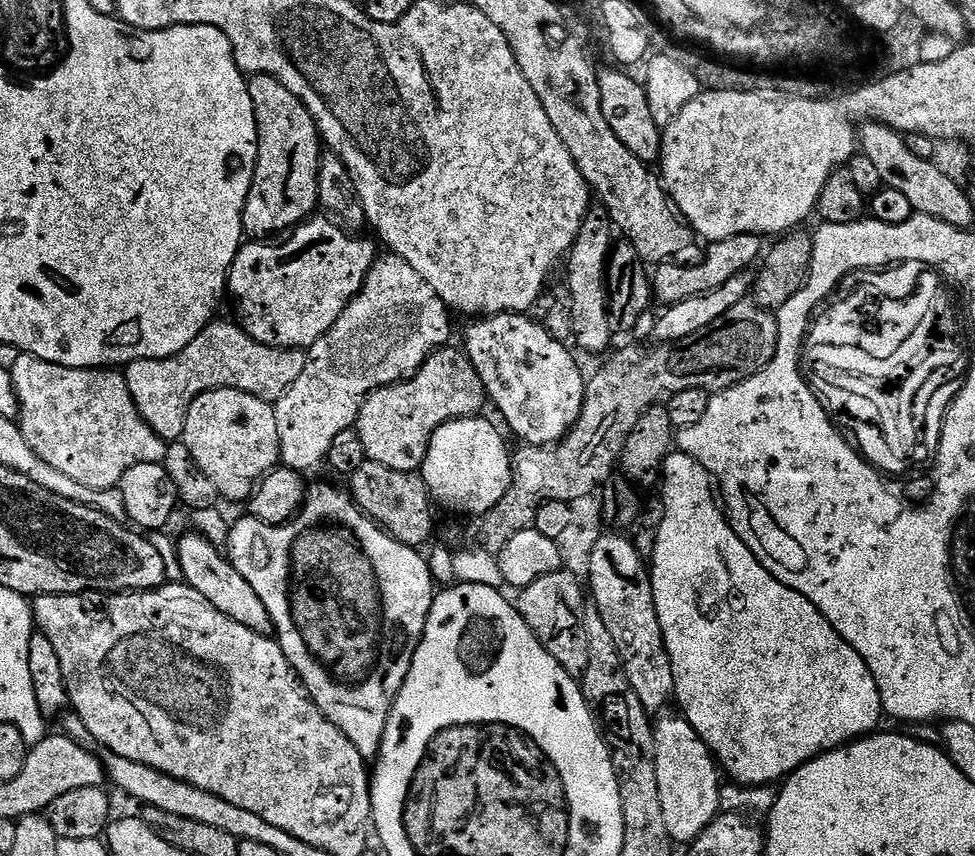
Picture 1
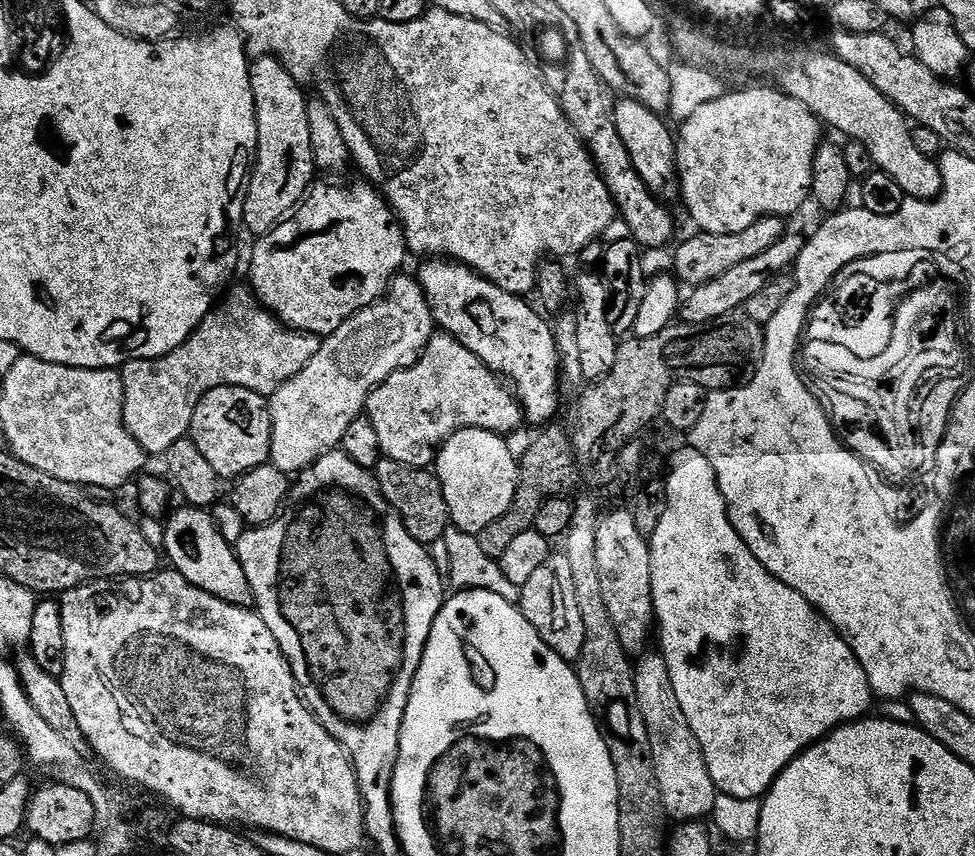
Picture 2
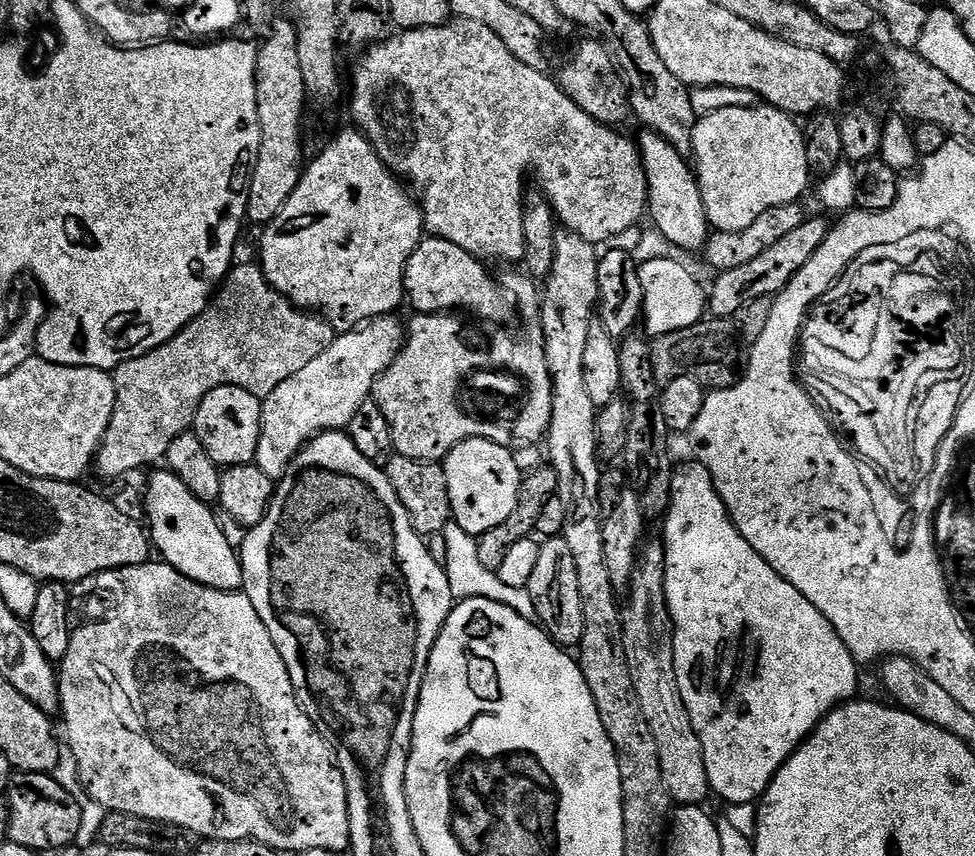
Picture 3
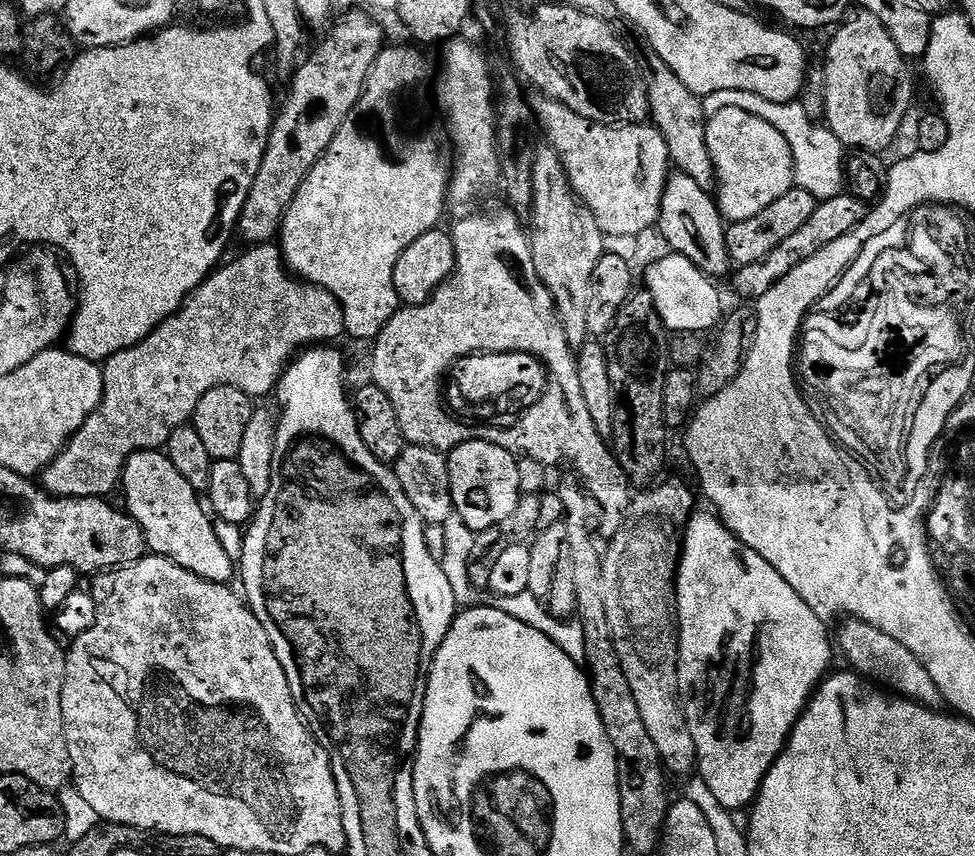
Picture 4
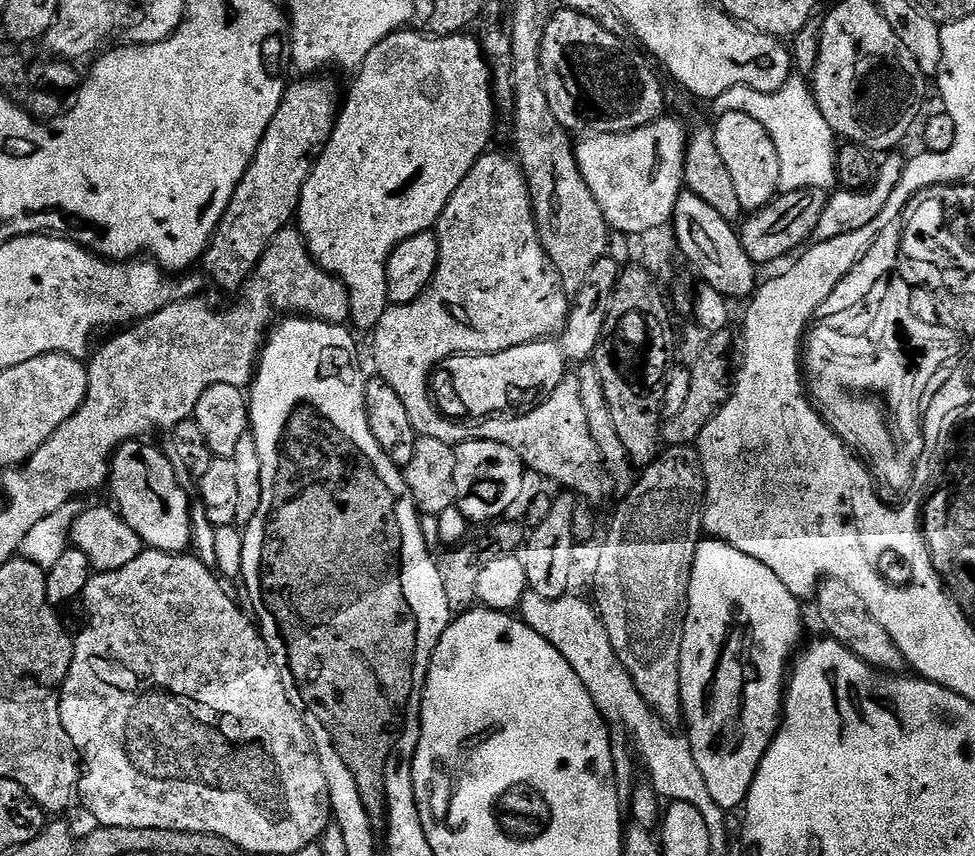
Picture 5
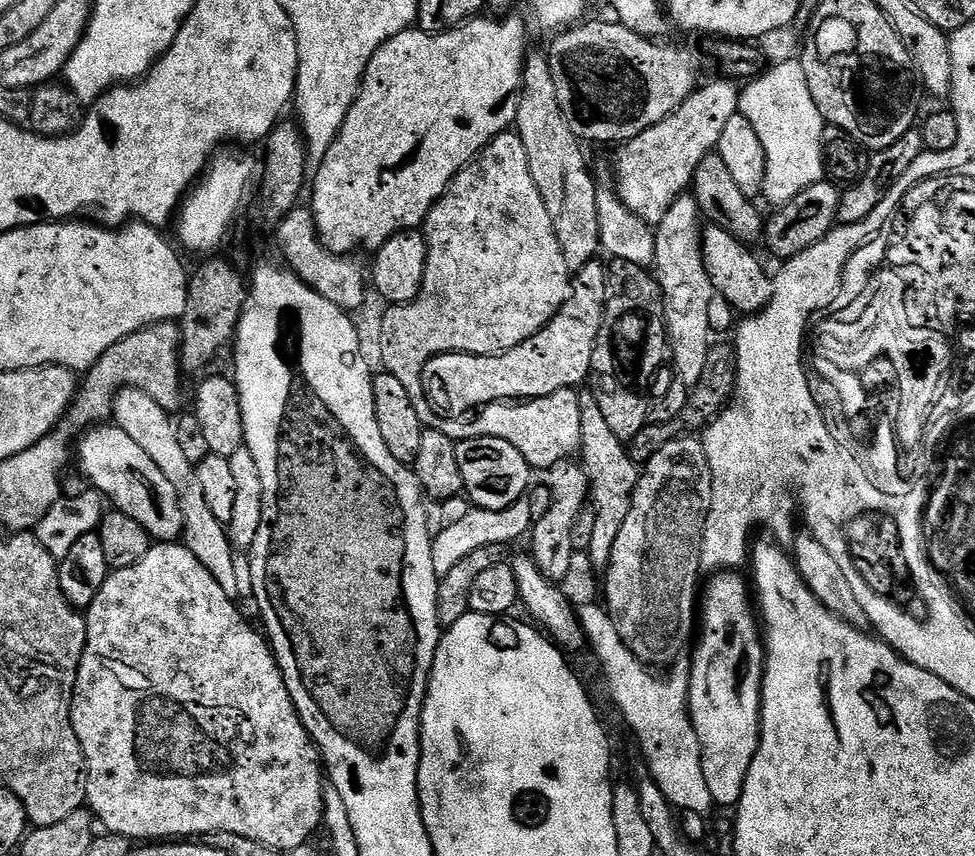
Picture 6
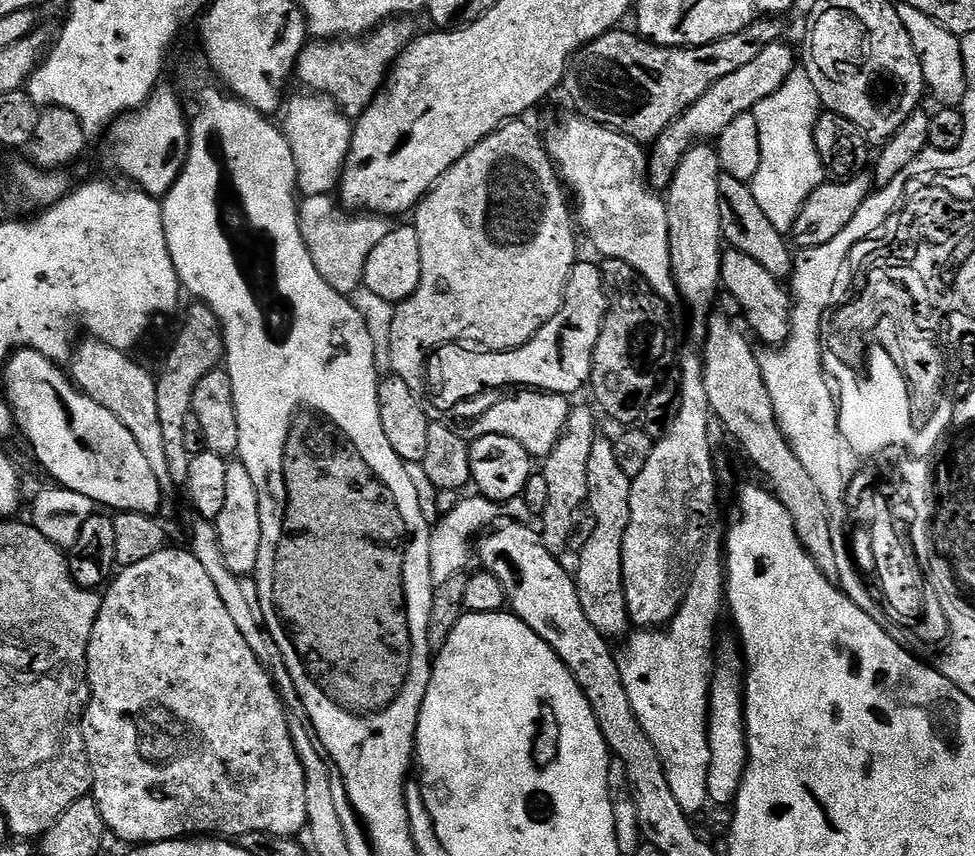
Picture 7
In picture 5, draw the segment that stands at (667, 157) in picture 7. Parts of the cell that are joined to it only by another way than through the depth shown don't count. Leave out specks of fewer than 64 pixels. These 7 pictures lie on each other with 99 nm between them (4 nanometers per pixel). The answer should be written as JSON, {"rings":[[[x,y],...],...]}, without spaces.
{"rings":[[[661,118],[655,124],[647,124],[629,132],[601,136],[588,134],[581,139],[584,140],[581,144],[579,141],[575,145],[576,161],[582,178],[586,186],[590,186],[590,194],[594,194],[598,206],[602,206],[602,214],[613,233],[624,232],[625,237],[640,235],[671,221],[680,193],[685,191],[684,157],[688,150],[689,135],[689,129],[684,129],[682,121]]]}

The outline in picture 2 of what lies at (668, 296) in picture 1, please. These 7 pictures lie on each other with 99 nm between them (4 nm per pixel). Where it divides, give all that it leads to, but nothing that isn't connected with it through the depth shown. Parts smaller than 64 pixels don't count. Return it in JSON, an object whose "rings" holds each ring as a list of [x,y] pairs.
{"rings":[[[764,216],[758,222],[754,222],[754,226],[746,226],[746,230],[738,230],[738,234],[710,234],[709,232],[697,231],[696,236],[692,236],[680,249],[674,252],[674,260],[676,256],[676,272],[674,276],[681,285],[695,286],[697,284],[705,284],[711,280],[717,280],[722,274],[726,274],[726,270],[730,270],[734,266],[738,266],[738,262],[750,262],[750,258],[758,258],[758,254],[770,250],[770,246],[774,246],[786,235],[785,217],[783,216]]]}

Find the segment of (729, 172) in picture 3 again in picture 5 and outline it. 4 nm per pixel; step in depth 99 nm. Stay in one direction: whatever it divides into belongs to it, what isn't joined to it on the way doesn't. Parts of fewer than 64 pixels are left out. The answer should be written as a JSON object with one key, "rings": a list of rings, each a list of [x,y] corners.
{"rings":[[[728,112],[715,121],[714,131],[718,150],[722,153],[722,159],[730,169],[730,178],[734,181],[734,186],[738,193],[738,202],[745,213],[751,214],[765,208],[772,203],[780,192],[780,163],[778,162],[778,150],[774,150],[774,142],[770,134],[762,126],[762,122],[754,122],[750,114],[745,112]]]}

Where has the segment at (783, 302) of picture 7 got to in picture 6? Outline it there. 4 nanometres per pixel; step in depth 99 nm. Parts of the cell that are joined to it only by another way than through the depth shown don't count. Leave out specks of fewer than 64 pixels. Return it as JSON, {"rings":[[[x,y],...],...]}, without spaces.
{"rings":[[[719,226],[708,227],[703,229],[700,249],[706,262],[706,270],[712,279],[713,289],[723,295],[737,313],[755,314],[761,312],[772,300],[770,272],[768,276],[767,270],[760,265],[759,258],[752,253],[755,251],[749,245],[743,244],[741,240],[735,240]]]}

